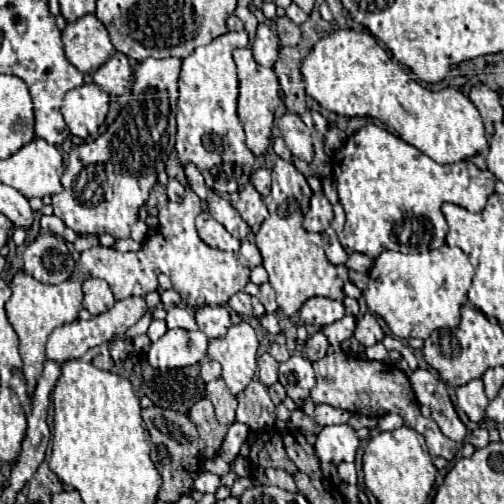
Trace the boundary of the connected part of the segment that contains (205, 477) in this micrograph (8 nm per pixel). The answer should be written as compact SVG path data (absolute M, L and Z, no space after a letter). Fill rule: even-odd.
M201 472L194 482L192 490L199 490L203 494L207 492L215 492L221 486L221 476L213 474L213 472Z

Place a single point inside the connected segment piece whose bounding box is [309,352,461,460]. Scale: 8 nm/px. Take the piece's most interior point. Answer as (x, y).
(373, 389)

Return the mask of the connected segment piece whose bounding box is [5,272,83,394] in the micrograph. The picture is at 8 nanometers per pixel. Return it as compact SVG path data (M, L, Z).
M17 272L15 278L11 280L11 298L5 304L7 316L11 326L15 328L17 336L19 336L19 352L21 352L21 360L23 360L23 374L27 380L27 392L33 394L35 392L35 384L37 378L43 372L43 362L45 358L45 344L49 334L69 322L75 322L79 316L79 310L83 308L83 290L81 290L81 282L75 280L65 280L59 286L49 286L49 284L41 284L37 280L33 280L33 276L25 274L25 272Z

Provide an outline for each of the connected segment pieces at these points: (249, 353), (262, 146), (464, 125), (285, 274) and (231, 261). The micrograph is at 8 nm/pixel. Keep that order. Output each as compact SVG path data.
M247 322L233 324L223 338L217 338L217 340L209 342L209 358L217 360L221 364L223 380L227 382L233 396L243 392L245 386L255 378L255 372L257 372L257 346L259 346L259 342L257 342L255 330Z
M239 48L233 52L237 74L239 74L239 120L243 122L247 146L255 156L263 156L271 144L271 128L273 128L273 114L279 106L279 80L271 68L261 68L255 60L249 48Z
M331 32L319 40L303 60L301 74L305 92L323 108L347 118L377 118L389 130L395 130L403 142L425 152L439 164L461 162L489 148L483 120L469 96L452 87L443 88L441 92L423 88L401 64L389 58L369 32Z
M279 158L273 168L271 194L265 198L269 218L257 232L257 248L261 250L263 266L269 272L269 284L277 292L277 304L287 316L295 314L301 304L313 296L343 300L343 286L349 281L345 265L334 266L327 260L321 246L321 234L311 234L303 228L303 214L293 198L297 194L311 194L311 188L307 186L305 176L291 162Z
M187 190L185 194L185 200L181 204L173 204L173 202L167 202L167 206L159 212L159 232L153 232L145 238L145 246L139 250L139 252L117 252L113 248L103 248L103 246L93 246L89 250L85 250L81 254L81 270L87 272L89 276L93 278L101 278L109 284L113 296L117 300L121 298L127 298L129 294L133 296L147 296L149 292L157 290L159 284L157 284L157 276L163 272L171 278L171 284L173 284L173 290L179 292L181 300L185 306L189 308L201 308L205 304L227 304L227 300L245 288L245 284L249 282L249 268L245 268L231 252L223 252L223 250L215 250L215 248L209 248L199 236L197 236L197 230L195 230L195 218L201 214L203 210L203 202L193 196L191 190Z

